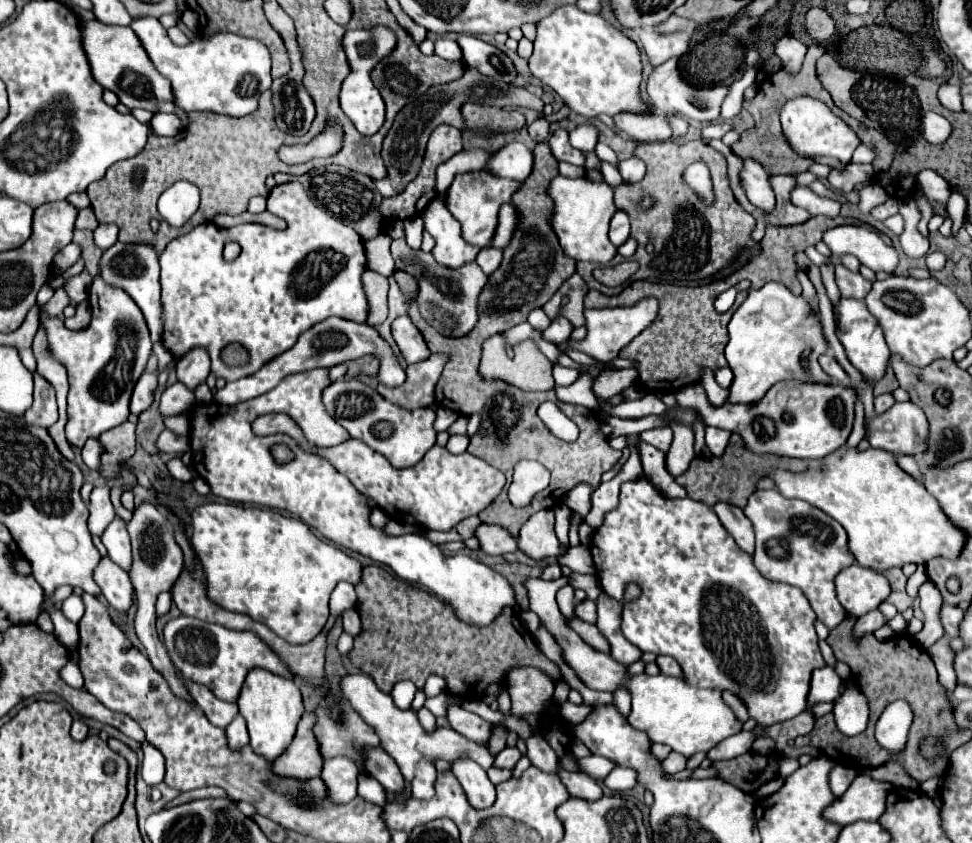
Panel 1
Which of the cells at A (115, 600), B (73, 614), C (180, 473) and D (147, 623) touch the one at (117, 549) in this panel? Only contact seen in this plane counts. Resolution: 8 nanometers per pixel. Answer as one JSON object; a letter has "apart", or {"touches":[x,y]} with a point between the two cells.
{"A":{"touches":[116,564]},"B":"apart","C":"apart","D":{"touches":[130,546]}}

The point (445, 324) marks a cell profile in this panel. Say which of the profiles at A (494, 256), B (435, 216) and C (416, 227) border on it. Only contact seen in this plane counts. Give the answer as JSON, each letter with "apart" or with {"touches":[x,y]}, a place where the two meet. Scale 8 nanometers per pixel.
{"A":{"touches":[480,268]},"B":{"touches":[449,266]},"C":{"touches":[410,246]}}

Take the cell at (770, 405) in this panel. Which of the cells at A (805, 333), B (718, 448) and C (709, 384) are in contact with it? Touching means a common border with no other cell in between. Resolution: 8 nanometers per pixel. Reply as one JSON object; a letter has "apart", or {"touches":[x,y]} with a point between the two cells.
{"A":{"touches":[774,384]},"B":{"touches":[720,428]},"C":{"touches":[709,399]}}

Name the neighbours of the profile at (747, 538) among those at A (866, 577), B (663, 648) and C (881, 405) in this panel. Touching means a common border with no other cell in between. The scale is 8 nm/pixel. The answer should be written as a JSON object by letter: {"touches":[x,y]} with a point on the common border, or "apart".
{"A":"apart","B":{"touches":[729,533]},"C":"apart"}

